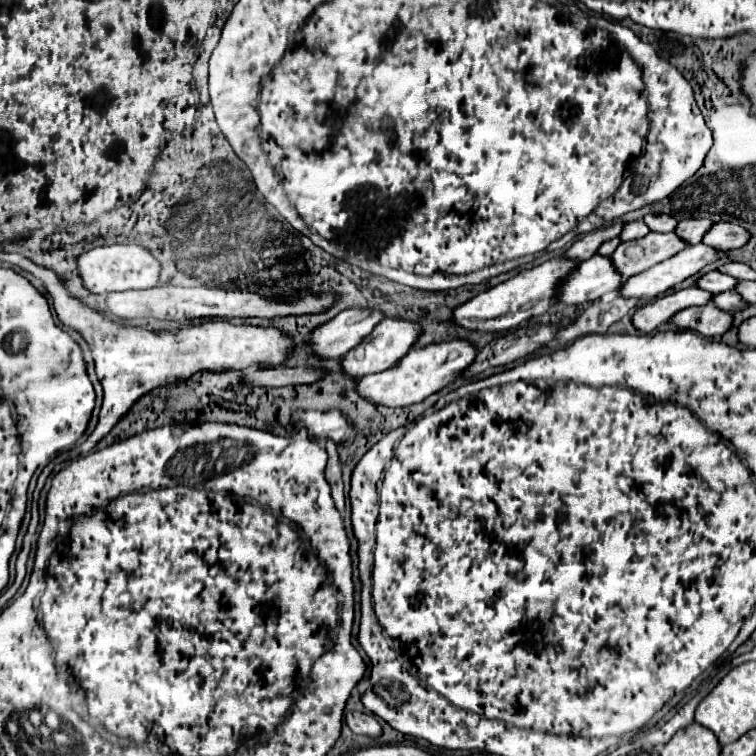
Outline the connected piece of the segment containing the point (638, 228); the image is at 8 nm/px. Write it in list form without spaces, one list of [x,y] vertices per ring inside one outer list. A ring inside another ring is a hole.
[[[637,220],[637,222],[629,222],[627,228],[623,228],[623,236],[619,236],[623,242],[627,240],[637,240],[637,238],[643,238],[647,236],[651,230],[649,226],[643,222],[643,220]]]

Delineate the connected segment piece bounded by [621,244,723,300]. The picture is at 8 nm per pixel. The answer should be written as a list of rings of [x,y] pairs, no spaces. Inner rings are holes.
[[[707,244],[687,246],[683,252],[675,254],[671,260],[665,260],[663,264],[657,264],[655,268],[649,268],[639,276],[631,276],[623,284],[621,294],[627,298],[635,296],[635,298],[653,300],[659,294],[667,292],[669,288],[681,284],[683,280],[699,274],[705,266],[717,262],[721,256],[723,256],[721,250]]]

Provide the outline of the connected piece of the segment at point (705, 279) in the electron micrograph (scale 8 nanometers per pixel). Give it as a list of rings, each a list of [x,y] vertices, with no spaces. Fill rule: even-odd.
[[[713,270],[713,272],[707,272],[705,276],[699,278],[697,286],[711,292],[711,294],[721,294],[721,292],[727,292],[727,290],[733,290],[735,286],[739,284],[739,280],[735,280],[733,276],[727,276],[727,274],[721,274],[719,270]]]

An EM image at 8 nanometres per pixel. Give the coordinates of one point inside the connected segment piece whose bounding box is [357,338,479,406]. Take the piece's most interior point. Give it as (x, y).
(425, 371)

